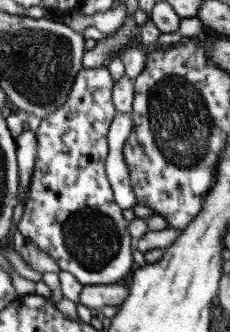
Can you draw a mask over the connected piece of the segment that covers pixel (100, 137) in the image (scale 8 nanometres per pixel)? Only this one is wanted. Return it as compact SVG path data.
M106 65L99 68L82 68L77 72L67 98L55 112L40 120L36 130L36 159L27 201L22 204L22 216L17 230L25 243L34 244L41 252L50 256L61 271L67 271L85 285L118 283L131 272L133 239L128 233L128 222L123 219L121 209L115 204L108 183L104 160L108 151L106 134L116 112L111 102L114 82Z

